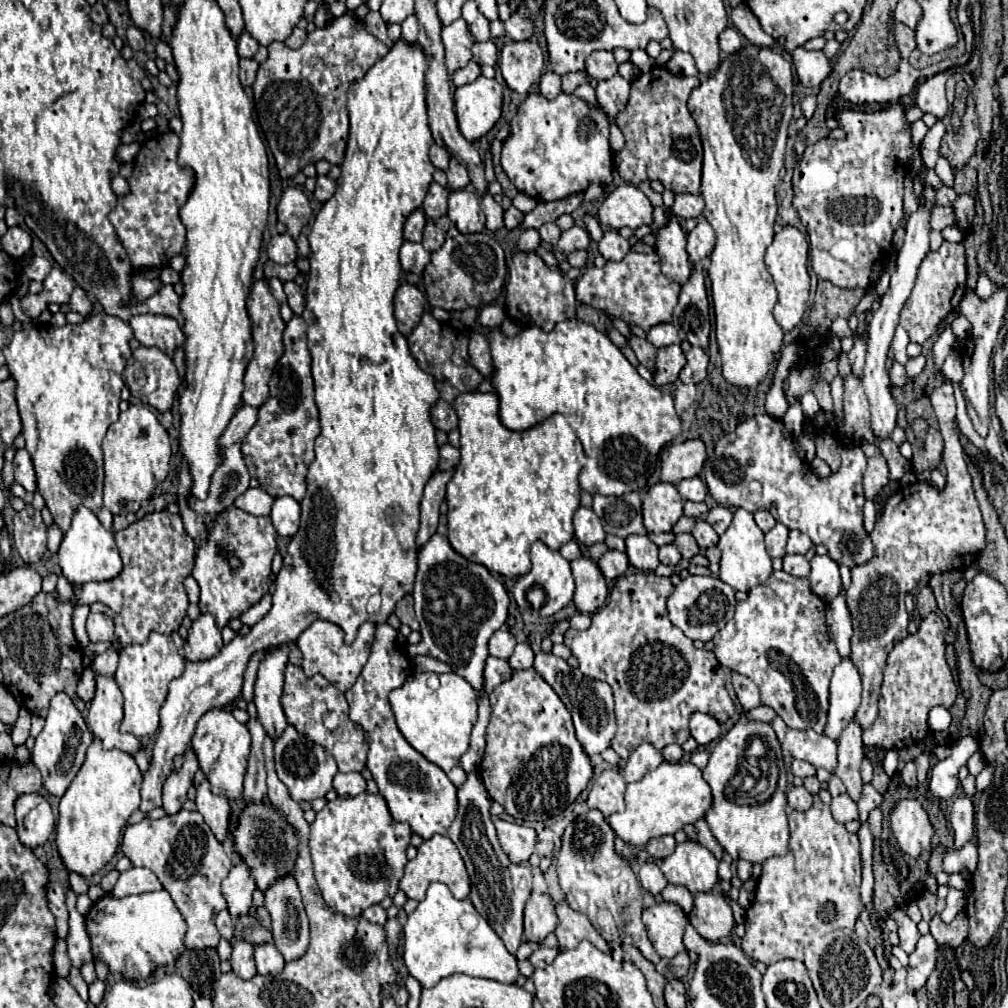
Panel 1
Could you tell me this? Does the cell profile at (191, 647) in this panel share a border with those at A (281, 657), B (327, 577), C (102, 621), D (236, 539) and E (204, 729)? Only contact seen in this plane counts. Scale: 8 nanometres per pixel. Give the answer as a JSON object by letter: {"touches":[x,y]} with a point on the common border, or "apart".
{"A":"apart","B":{"touches":[208,658]},"C":"apart","D":{"touches":[214,619]},"E":"apart"}

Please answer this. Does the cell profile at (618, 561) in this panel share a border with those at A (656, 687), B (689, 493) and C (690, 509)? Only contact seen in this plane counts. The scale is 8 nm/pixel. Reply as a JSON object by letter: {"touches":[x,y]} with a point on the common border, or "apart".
{"A":{"touches":[622,574]},"B":"apart","C":"apart"}

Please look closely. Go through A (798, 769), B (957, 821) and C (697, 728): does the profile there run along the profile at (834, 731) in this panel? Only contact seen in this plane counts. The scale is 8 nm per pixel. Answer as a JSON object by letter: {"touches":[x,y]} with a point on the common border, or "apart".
{"A":"apart","B":"apart","C":"apart"}

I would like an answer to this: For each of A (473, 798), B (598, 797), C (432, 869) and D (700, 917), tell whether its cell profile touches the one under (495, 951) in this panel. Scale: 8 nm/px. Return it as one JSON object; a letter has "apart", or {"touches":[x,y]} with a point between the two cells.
{"A":{"touches":[490,926]},"B":"apart","C":{"touches":[449,890]},"D":"apart"}

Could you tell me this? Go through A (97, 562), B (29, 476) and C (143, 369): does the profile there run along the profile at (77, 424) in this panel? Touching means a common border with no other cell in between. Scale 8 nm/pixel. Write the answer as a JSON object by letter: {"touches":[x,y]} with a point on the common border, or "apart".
{"A":{"touches":[72,517]},"B":{"touches":[33,467]},"C":{"touches":[125,367]}}

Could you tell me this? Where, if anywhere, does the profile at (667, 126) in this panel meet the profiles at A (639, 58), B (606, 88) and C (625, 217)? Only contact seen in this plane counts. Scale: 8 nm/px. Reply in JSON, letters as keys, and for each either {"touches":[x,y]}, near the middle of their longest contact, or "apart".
{"A":{"touches":[648,71]},"B":{"touches":[626,104]},"C":{"touches":[630,183]}}

